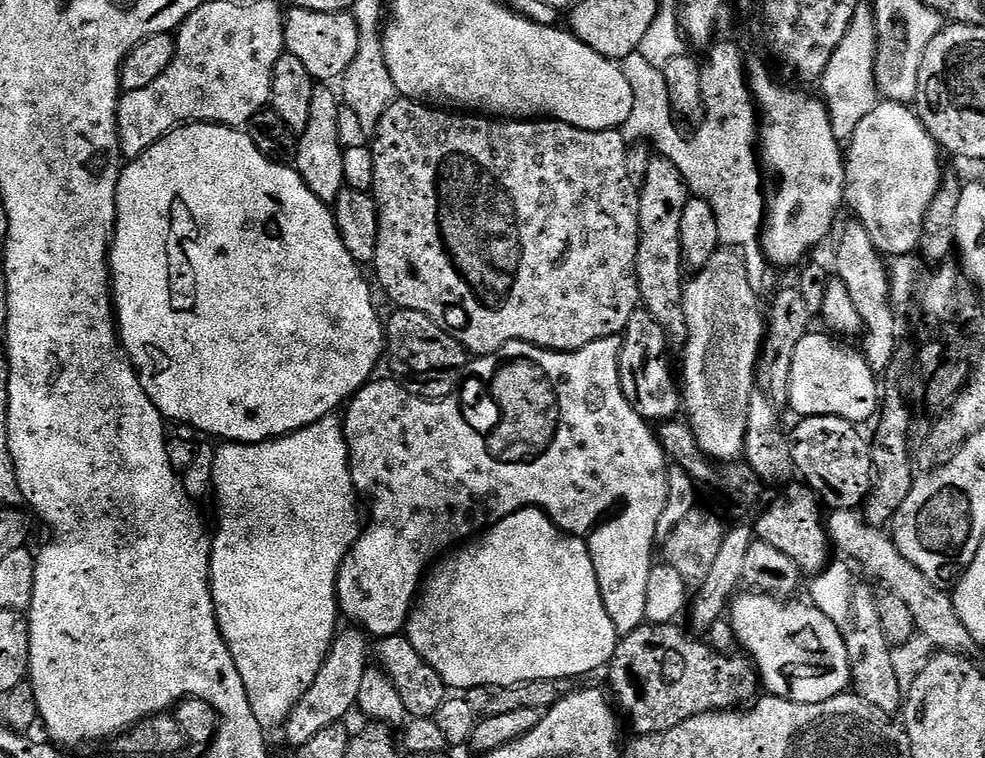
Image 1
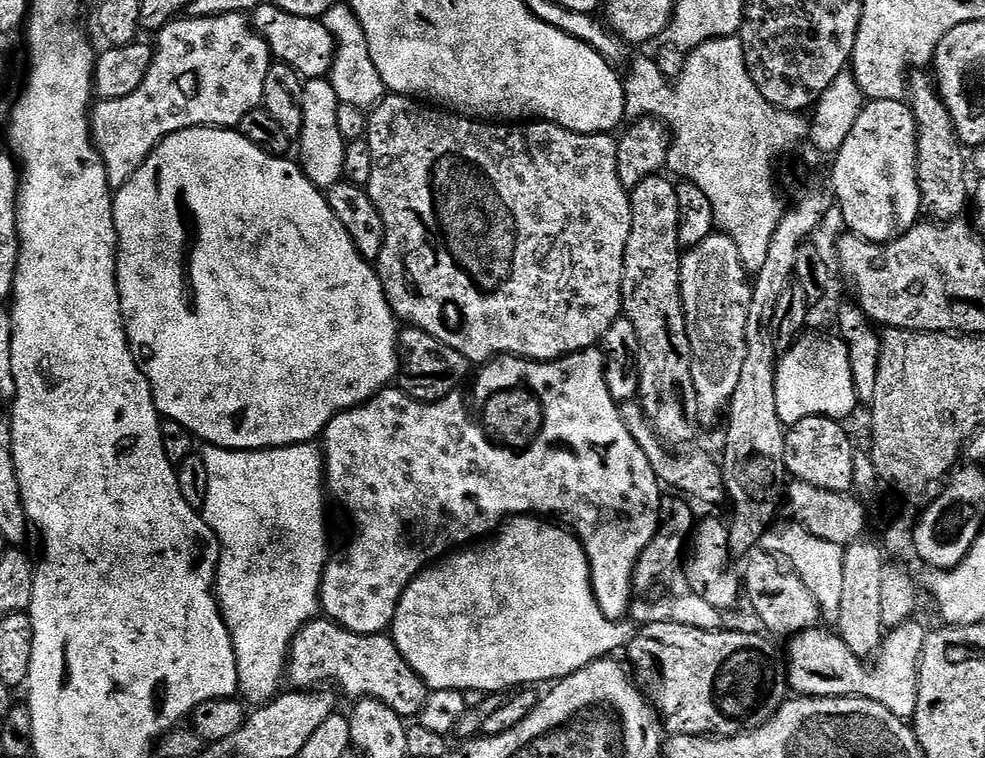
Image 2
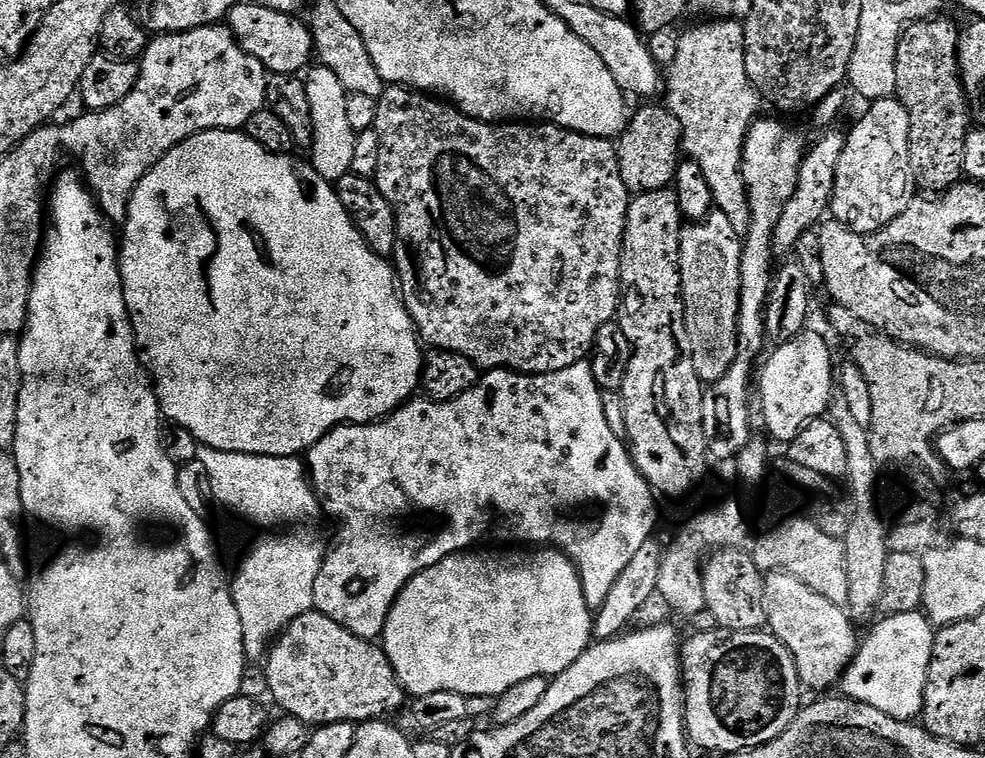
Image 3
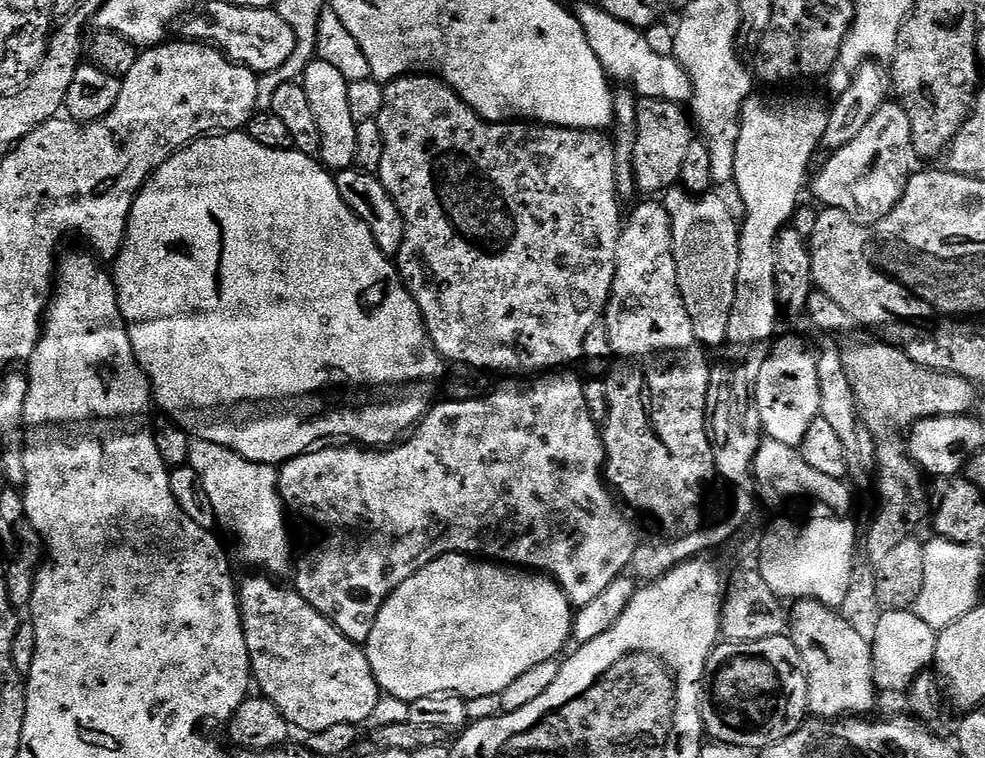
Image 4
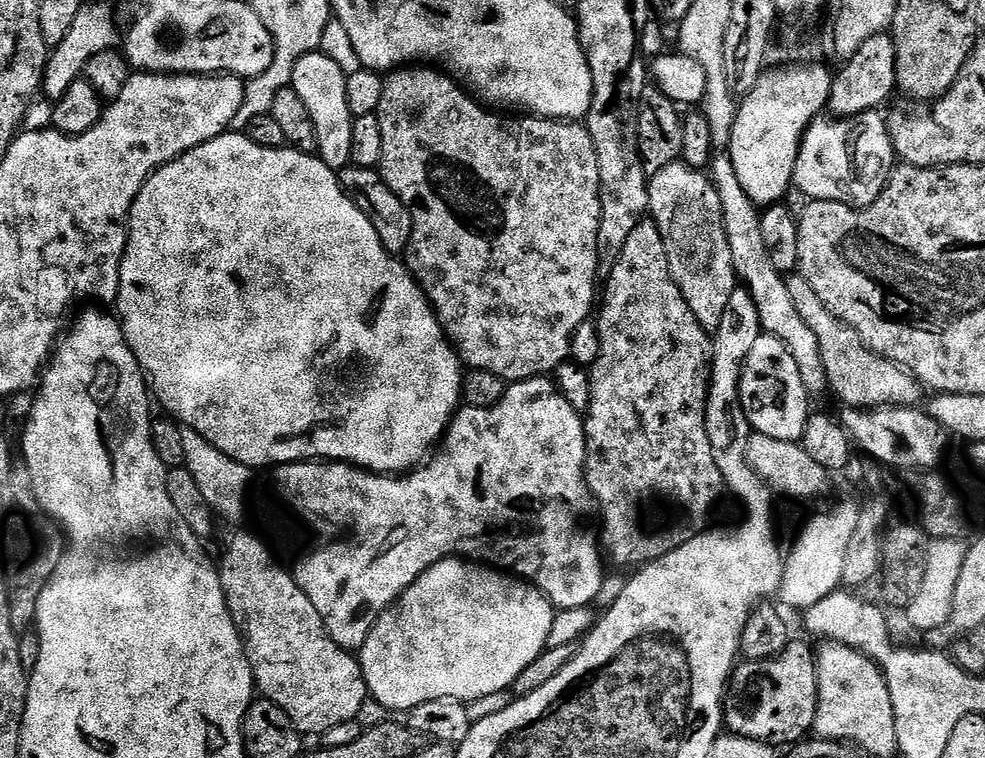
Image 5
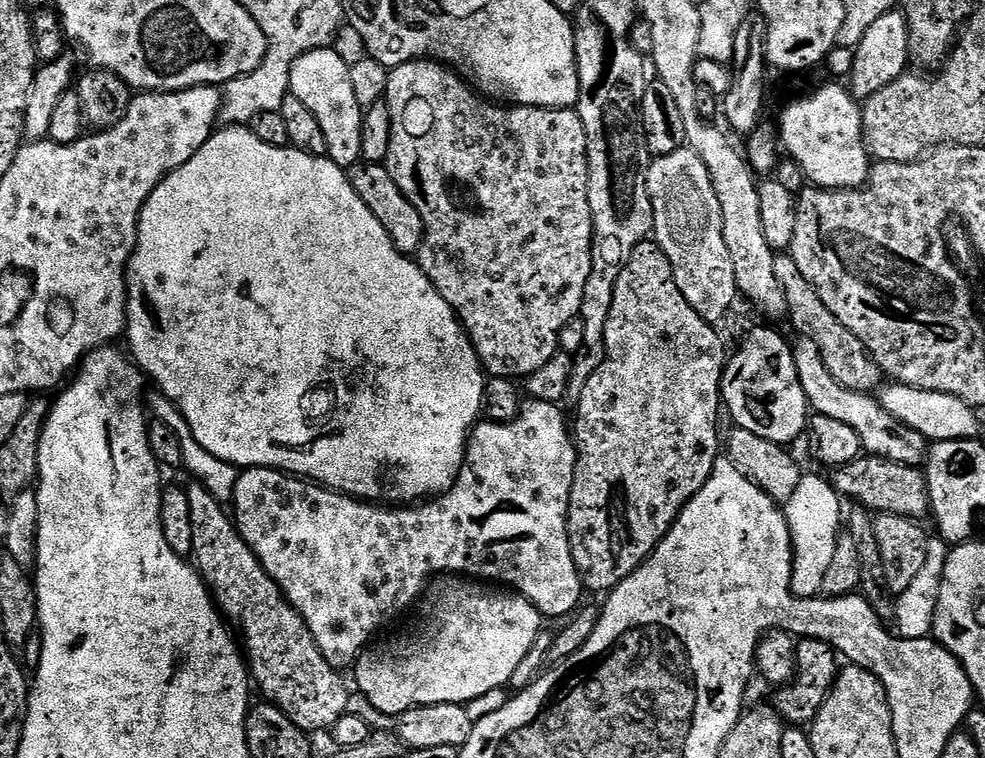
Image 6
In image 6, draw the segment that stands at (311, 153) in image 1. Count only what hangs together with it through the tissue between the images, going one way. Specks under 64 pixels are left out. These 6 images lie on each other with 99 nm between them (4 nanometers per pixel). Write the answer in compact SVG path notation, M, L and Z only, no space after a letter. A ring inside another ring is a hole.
M319 48L297 58L290 69L288 86L291 95L296 96L298 102L303 102L310 109L310 114L314 114L314 118L318 118L318 126L322 126L322 135L326 138L328 159L345 170L361 163L364 112L350 87L348 64L338 56L334 48Z

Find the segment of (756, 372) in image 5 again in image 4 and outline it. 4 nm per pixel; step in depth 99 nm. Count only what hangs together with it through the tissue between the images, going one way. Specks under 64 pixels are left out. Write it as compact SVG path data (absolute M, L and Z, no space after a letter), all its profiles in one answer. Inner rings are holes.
M794 336L779 337L762 364L754 389L762 429L774 441L799 447L806 427L819 415L820 391L818 390L815 355Z

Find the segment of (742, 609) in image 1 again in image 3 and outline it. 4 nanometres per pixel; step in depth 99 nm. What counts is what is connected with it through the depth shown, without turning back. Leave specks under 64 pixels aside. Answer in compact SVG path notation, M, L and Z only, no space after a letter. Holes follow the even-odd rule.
M916 612L906 614L885 615L868 632L868 637L863 637L862 643L857 647L856 657L848 663L844 669L844 675L838 681L838 688L841 688L843 695L850 700L857 700L866 706L874 706L874 710L882 710L895 720L915 721L918 716L918 672L916 676L915 660L923 661L926 656L920 648L916 648Z

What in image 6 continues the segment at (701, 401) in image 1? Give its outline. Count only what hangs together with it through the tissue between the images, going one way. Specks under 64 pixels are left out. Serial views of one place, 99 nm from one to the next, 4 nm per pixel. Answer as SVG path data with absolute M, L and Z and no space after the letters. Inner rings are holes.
M687 146L655 157L648 166L648 193L654 210L654 239L666 258L670 258L678 290L682 290L686 302L694 306L704 321L713 326L719 325L719 320L738 300L738 289L734 278L734 262L730 262L730 250L726 250L726 238L722 238L722 206L718 206L718 194L714 194L714 186L702 158L698 158L698 154L694 154L694 150Z

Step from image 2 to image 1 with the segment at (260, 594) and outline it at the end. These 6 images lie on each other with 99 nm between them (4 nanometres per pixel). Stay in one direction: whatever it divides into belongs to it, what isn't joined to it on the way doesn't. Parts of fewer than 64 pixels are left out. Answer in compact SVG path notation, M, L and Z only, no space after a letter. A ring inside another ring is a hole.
M333 414L306 426L302 430L292 432L288 436L277 436L274 440L264 440L260 444L234 444L224 442L216 448L214 458L214 482L212 496L216 500L216 516L220 519L220 529L212 540L212 601L216 607L216 621L220 627L222 638L234 658L234 666L238 666L238 674L242 674L242 682L249 695L250 706L265 730L279 729L288 715L294 710L299 699L310 689L318 672L331 650L332 641L338 633L336 620L340 616L340 606L336 603L336 579L340 573L346 554L356 543L362 531L362 520L356 517L356 508L352 505L354 489L352 472L348 469L348 447L344 437L344 426L339 415Z

